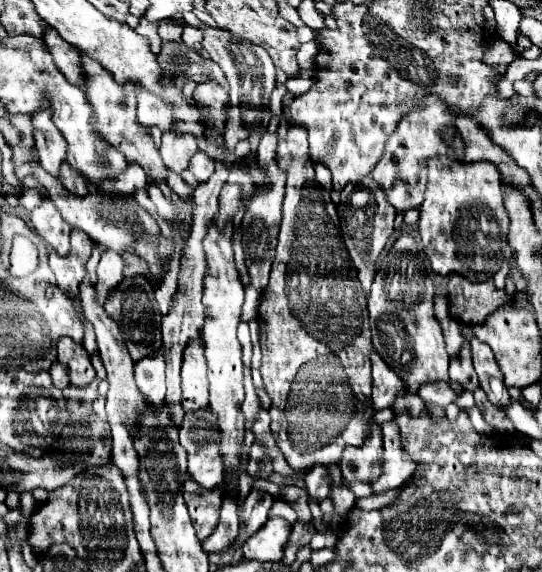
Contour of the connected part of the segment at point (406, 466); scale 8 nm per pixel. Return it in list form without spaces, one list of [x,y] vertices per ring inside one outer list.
[[[393,432],[393,436],[385,434],[383,452],[387,460],[381,458],[381,476],[375,482],[369,482],[373,494],[383,494],[391,488],[401,488],[415,472],[415,464],[409,460],[409,454],[401,448],[399,432]]]

